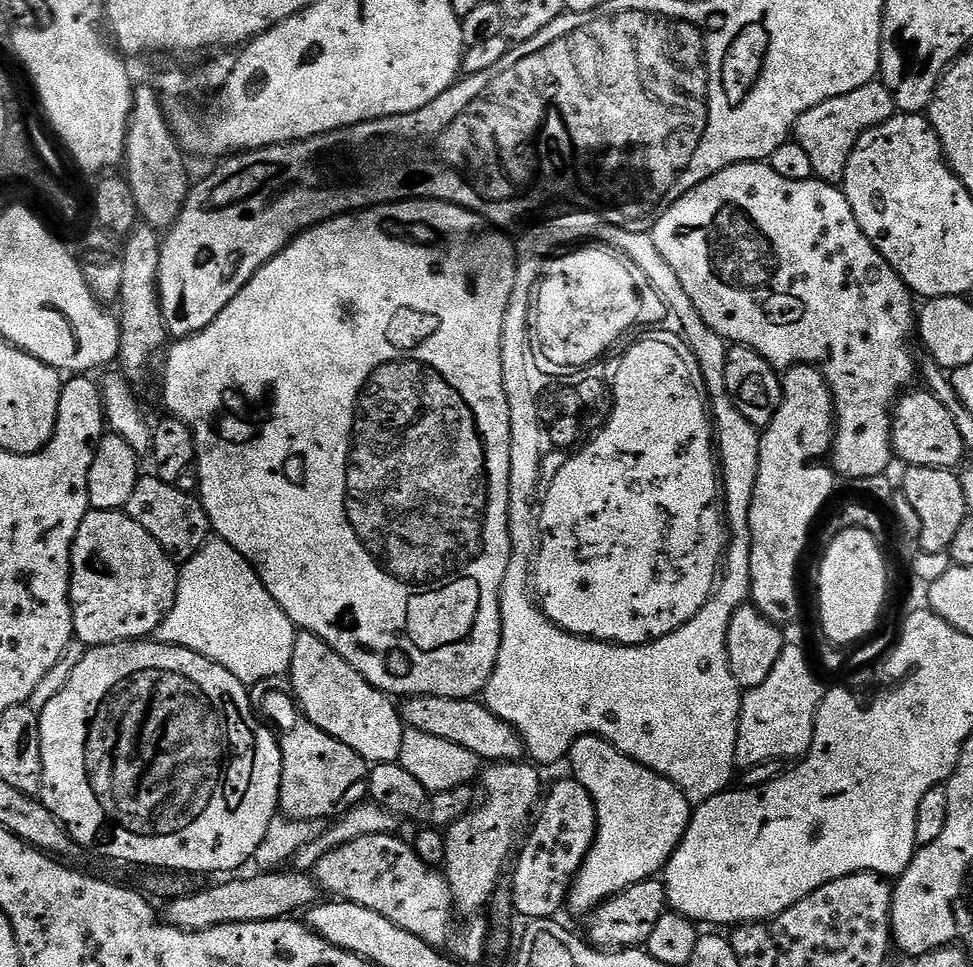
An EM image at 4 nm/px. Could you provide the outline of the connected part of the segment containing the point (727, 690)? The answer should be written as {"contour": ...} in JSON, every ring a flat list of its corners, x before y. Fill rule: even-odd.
{"contour":[[564,210,561,216,545,222,541,228,536,228,521,244,518,244,518,255,516,257,516,281,514,282,514,294,510,298,510,306,506,310,504,319,504,333,502,334,502,374,504,375,504,389,510,406,510,506,508,507,508,525,510,526,510,542,512,543,512,557,506,570,506,578,502,582,500,591,500,649,498,650,498,662,490,674,488,684,482,693,482,703,489,708,494,715,502,718,522,738,524,751,537,765,556,764,563,761,568,755,570,746,579,736,600,736,608,740,622,754,634,758,642,766,654,770,659,776,666,777,687,798,689,804,699,806,714,798,720,792,729,791,732,780,732,772,737,771,736,747,738,746,738,721,740,720,740,701,742,689,740,683,734,678,728,661,726,650,726,634,730,630,730,618,734,618,736,611,742,605,749,603,752,595,752,583,750,582,750,502,754,498,754,482,758,478,758,454,760,453,761,429,755,428,734,406,730,394,726,390,726,354,729,345,718,333,710,330,706,322,694,310,690,298,686,298,686,290,678,282,674,270,666,266,662,254,658,254,658,246,654,246,651,235,647,232,627,232,616,228,613,224,607,224,601,216,593,212,583,210],[571,352,581,352,585,358,578,359,574,356,567,358,566,362,556,364,548,368,544,363,548,356,568,356],[724,512,728,515,728,528,732,531,732,541,728,544,728,557,724,560,724,577,720,585,714,589,716,584,716,571,720,568,720,555,724,552]]}

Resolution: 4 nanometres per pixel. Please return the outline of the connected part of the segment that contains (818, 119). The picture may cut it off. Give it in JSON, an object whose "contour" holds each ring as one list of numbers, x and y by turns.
{"contour":[[875,79,866,86,858,86,858,90,850,90,850,94,830,98,806,110,806,114,798,118,794,140,810,157,813,177,840,186,844,182,846,162,850,162,850,154,858,138,862,138,866,130,886,122,896,111,896,103,892,101,890,90,886,90,886,86,879,79]]}

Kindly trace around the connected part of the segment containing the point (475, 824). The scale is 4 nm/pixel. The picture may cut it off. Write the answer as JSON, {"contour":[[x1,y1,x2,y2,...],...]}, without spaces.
{"contour":[[520,760,489,763,482,772,484,801,481,804,479,801,472,811,458,818,458,822,454,822,444,832,446,854,442,871,450,886,455,911,461,917,475,917,483,913,480,912,483,908,485,911,491,905,496,887,505,879,506,869,513,859,517,847,516,835,525,831,541,803,541,769,535,763,524,763]]}

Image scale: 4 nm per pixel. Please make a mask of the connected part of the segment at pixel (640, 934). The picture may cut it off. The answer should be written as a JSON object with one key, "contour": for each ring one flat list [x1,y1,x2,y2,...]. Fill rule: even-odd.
{"contour":[[653,878,632,884,617,896,611,896,603,904,599,904,586,917,588,923,588,944,603,950,639,949,647,945,650,933,658,918,662,918,668,908,668,899,663,879]]}

